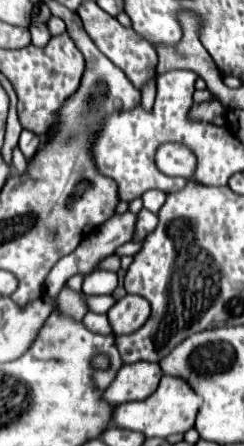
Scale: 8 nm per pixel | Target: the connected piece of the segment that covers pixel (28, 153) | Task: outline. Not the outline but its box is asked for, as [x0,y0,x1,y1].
[19,129,41,161]

